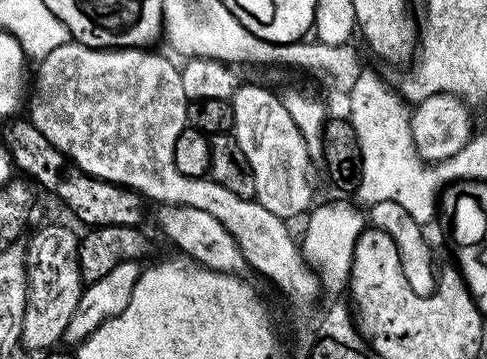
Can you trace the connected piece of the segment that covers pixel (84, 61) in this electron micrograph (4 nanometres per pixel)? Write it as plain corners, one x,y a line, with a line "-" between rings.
66,42
57,46
51,53
38,61
39,73
35,76
35,93
30,93
31,112
29,118
49,138
49,142
57,150
61,150
72,164
76,164
82,172
89,173
90,176
97,177
98,180
108,180
114,184
124,184
126,188
131,188
138,192
140,196
148,201
156,200
163,206
183,206
187,203
188,190
185,184
185,174
177,170
175,165
175,147
177,138
183,133
184,128
188,127
187,106
189,103
187,87
183,85
183,74
178,67
174,68
169,61
157,53
155,50
144,50
141,48
90,48
78,42

